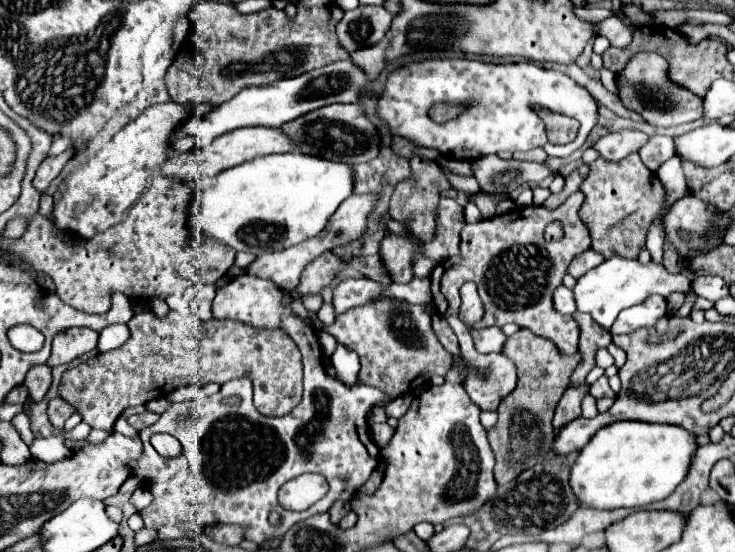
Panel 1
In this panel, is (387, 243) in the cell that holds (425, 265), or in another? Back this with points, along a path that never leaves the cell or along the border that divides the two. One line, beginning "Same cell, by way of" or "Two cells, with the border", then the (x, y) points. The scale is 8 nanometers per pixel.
Two cells, with the border (415, 277), (413, 275), (412, 270), (413, 257), (415, 256), (415, 253), (419, 251)

